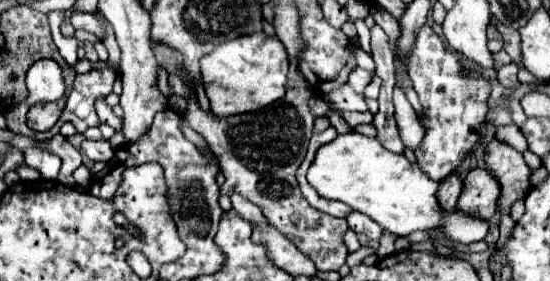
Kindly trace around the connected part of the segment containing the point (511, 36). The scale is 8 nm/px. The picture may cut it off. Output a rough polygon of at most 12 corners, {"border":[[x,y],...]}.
{"border":[[497,19],[491,23],[503,37],[503,49],[509,53],[511,61],[521,63],[521,39],[519,31],[505,25],[499,27]]}

